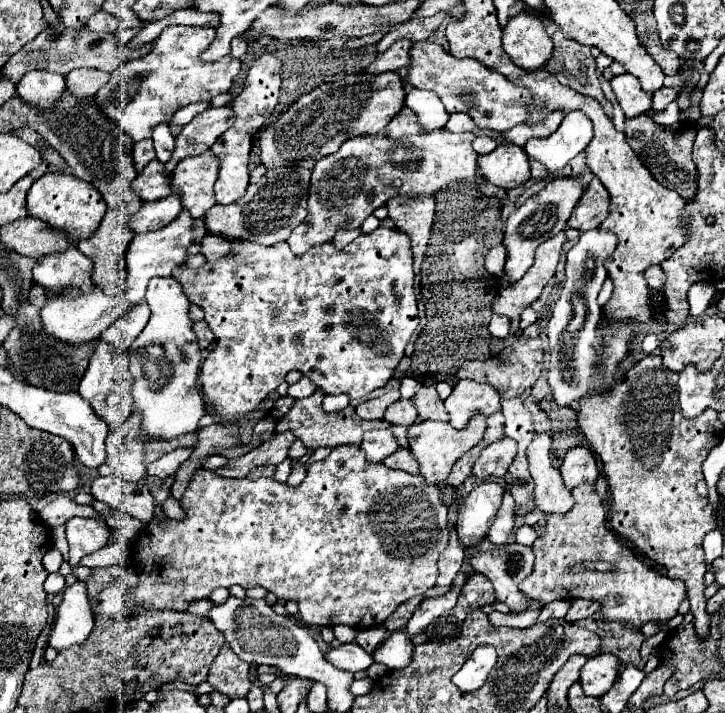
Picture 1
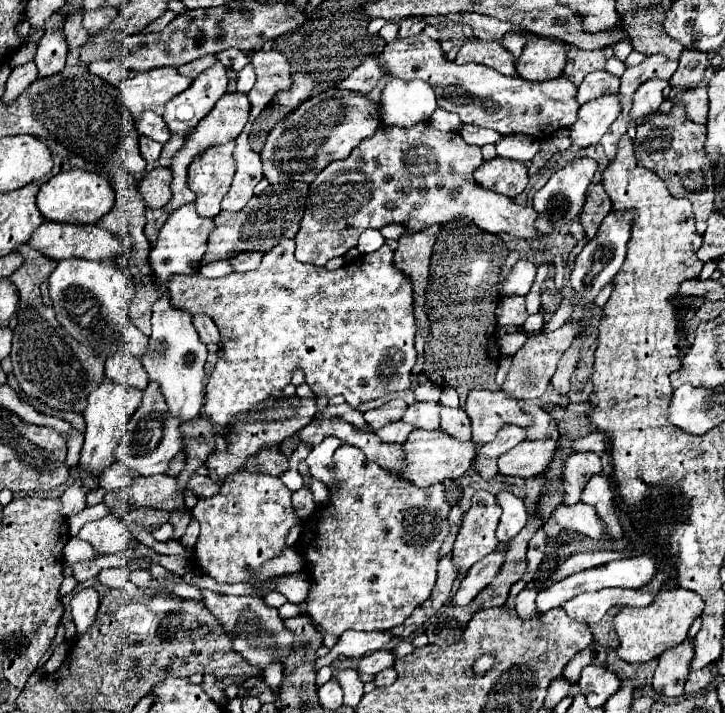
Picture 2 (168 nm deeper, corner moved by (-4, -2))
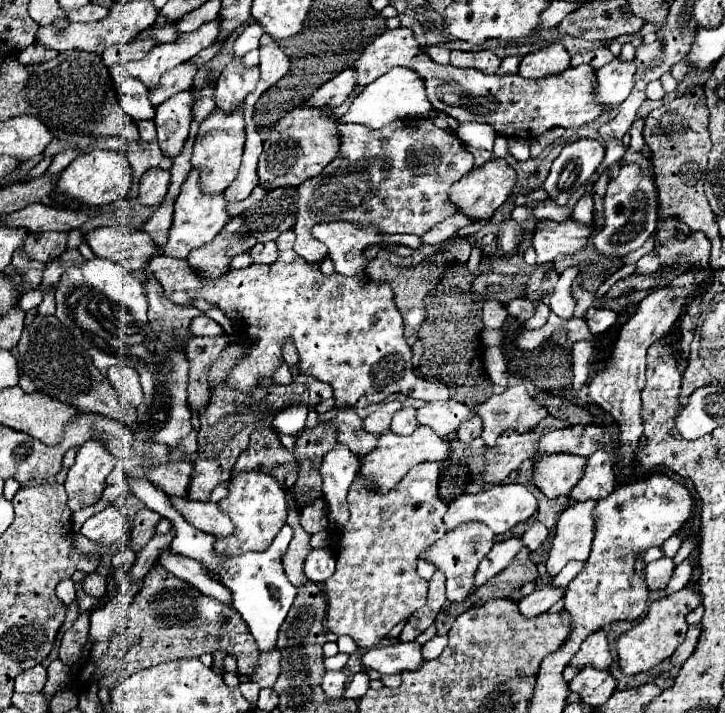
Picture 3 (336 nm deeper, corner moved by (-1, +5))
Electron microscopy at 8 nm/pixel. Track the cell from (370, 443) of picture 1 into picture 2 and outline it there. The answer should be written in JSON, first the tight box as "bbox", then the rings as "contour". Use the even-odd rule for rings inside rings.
{"bbox":[375,421,415,445],"contour":[[[395,421],[391,425],[385,425],[381,427],[379,431],[375,431],[375,435],[383,441],[383,443],[399,443],[403,445],[407,441],[407,435],[413,431],[415,427],[403,423],[403,421]]]}

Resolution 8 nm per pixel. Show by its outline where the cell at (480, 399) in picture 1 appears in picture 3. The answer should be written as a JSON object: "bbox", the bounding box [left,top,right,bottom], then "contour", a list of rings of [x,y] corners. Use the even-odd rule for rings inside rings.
{"bbox":[478,384,548,446],"contour":[[[520,384],[506,388],[500,396],[490,396],[486,402],[482,402],[478,406],[478,416],[484,422],[482,440],[488,446],[496,446],[496,438],[506,430],[524,434],[536,428],[538,422],[548,416],[548,410],[540,406]]]}

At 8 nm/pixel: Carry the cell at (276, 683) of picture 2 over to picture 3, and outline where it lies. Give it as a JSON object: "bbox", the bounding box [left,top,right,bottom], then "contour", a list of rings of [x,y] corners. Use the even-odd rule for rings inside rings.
{"bbox":[130,478,296,652],"contour":[[[130,478],[130,486],[132,486],[132,494],[136,498],[140,498],[146,508],[158,512],[162,518],[170,520],[170,524],[174,526],[176,534],[174,534],[170,548],[174,548],[174,552],[178,552],[182,556],[196,558],[208,572],[212,572],[230,590],[232,608],[244,618],[244,622],[248,624],[248,630],[256,638],[260,650],[266,652],[266,650],[274,648],[278,628],[282,626],[282,622],[284,622],[284,618],[286,618],[286,614],[288,614],[288,610],[296,598],[296,588],[286,578],[284,566],[282,566],[282,558],[284,558],[288,544],[294,536],[292,528],[288,524],[284,524],[284,528],[274,538],[272,546],[264,552],[246,552],[240,556],[222,556],[222,554],[216,554],[216,550],[214,550],[214,536],[204,534],[198,528],[194,528],[192,524],[188,524],[184,520],[184,516],[170,504],[170,498],[162,490],[154,488],[146,478]]]}

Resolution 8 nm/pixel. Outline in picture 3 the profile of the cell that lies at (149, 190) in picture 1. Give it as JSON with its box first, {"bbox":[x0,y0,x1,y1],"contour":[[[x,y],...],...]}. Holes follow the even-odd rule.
{"bbox":[138,168,170,206],"contour":[[[150,168],[140,180],[140,196],[138,202],[142,206],[158,206],[168,194],[170,172],[162,168]]]}

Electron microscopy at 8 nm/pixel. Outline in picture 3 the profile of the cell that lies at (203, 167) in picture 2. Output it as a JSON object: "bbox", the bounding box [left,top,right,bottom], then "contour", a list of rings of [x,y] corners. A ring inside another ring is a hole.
{"bbox":[192,108,246,194],"contour":[[[214,108],[206,120],[200,124],[200,134],[196,136],[194,142],[194,152],[192,152],[192,168],[202,170],[202,190],[210,194],[220,194],[232,184],[232,180],[238,174],[242,152],[244,152],[244,134],[246,134],[246,124],[244,124],[244,112],[242,108],[234,108],[230,112],[224,112],[220,108]]]}

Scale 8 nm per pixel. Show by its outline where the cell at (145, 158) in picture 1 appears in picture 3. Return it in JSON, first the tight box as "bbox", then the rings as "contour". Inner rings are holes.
{"bbox":[136,120,156,142],"contour":[[[140,120],[140,122],[136,122],[136,126],[138,126],[140,138],[142,138],[144,142],[150,142],[150,140],[156,138],[156,126],[154,126],[154,120]]]}

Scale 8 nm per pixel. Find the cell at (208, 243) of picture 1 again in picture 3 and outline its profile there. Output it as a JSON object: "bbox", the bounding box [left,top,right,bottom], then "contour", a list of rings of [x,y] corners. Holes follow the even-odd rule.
{"bbox":[252,242,278,264],"contour":[[[264,242],[264,244],[256,244],[252,248],[252,258],[254,262],[260,264],[272,264],[278,260],[278,246],[276,242]]]}

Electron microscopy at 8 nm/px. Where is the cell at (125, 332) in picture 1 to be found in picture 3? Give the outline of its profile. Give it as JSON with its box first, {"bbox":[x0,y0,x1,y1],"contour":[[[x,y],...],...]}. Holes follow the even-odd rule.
{"bbox":[108,368,142,408],"contour":[[[110,368],[108,370],[108,378],[114,386],[114,390],[128,400],[134,408],[138,408],[138,404],[142,404],[142,386],[138,380],[138,372],[134,372],[134,368]]]}

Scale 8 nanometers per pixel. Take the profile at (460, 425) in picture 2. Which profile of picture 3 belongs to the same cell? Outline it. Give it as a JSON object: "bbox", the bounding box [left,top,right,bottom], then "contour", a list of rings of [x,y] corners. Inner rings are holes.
{"bbox":[456,416,482,442],"contour":[[[474,416],[472,420],[468,420],[466,424],[462,424],[456,432],[456,438],[462,442],[472,442],[474,438],[478,438],[482,434],[482,420],[480,416]]]}

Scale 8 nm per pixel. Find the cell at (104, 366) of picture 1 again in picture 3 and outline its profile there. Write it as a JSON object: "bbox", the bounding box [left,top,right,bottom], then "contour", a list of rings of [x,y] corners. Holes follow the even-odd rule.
{"bbox":[64,440,114,512],"contour":[[[88,440],[80,446],[76,464],[68,470],[64,482],[68,494],[68,508],[72,512],[96,504],[106,488],[106,476],[114,468],[114,458],[110,450],[98,442]]]}

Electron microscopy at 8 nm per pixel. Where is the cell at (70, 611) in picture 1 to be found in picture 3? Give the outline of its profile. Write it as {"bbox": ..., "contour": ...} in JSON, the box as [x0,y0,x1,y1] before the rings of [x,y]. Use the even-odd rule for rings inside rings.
{"bbox":[82,574,106,598],"contour":[[[88,574],[84,580],[82,580],[82,588],[88,596],[96,596],[96,598],[102,598],[106,594],[106,578],[102,574]]]}

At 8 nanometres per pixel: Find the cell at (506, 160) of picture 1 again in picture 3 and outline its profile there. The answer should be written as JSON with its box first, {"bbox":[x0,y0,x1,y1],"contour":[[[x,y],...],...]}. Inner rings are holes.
{"bbox":[450,158,516,220],"contour":[[[494,158],[486,162],[482,168],[472,170],[462,180],[458,180],[450,188],[450,202],[458,208],[458,212],[462,212],[472,220],[490,220],[496,208],[510,198],[514,184],[516,184],[516,172],[512,170],[512,166],[508,166],[502,158]]]}

